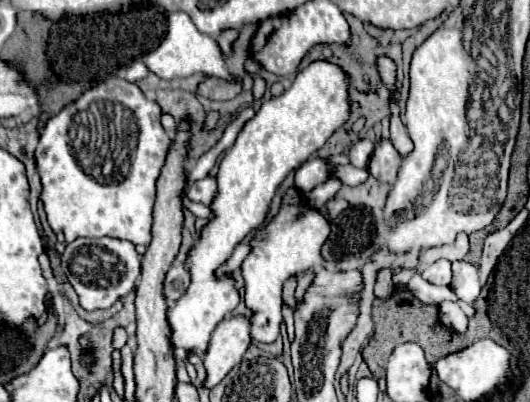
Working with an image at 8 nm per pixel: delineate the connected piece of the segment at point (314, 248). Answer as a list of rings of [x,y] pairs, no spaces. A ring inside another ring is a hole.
[[[296,188],[288,190],[284,196],[284,206],[278,216],[258,230],[252,238],[252,252],[242,264],[242,274],[246,282],[246,306],[252,310],[252,338],[254,342],[272,344],[280,336],[282,324],[282,284],[308,268],[324,264],[320,256],[320,248],[330,234],[330,224],[318,210],[308,210],[302,196]],[[300,216],[300,218],[296,218]]]

